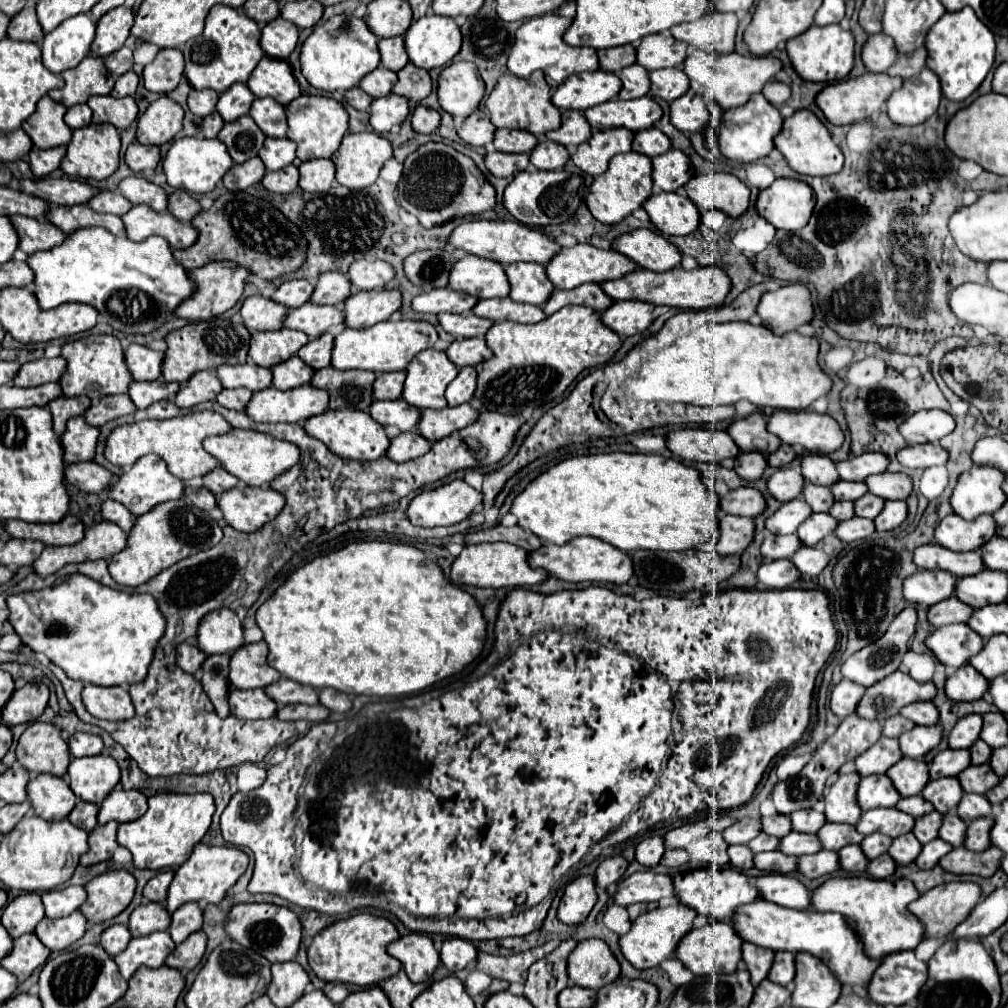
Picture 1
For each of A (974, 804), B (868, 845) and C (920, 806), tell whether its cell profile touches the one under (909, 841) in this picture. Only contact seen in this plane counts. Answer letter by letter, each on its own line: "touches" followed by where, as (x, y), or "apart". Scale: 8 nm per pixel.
A: apart
B: touches (890, 846)
C: apart

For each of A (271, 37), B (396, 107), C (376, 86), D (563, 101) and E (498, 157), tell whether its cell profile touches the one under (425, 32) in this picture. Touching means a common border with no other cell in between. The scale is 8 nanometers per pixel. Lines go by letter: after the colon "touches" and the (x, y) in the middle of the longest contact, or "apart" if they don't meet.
A: apart
B: apart
C: apart
D: apart
E: apart

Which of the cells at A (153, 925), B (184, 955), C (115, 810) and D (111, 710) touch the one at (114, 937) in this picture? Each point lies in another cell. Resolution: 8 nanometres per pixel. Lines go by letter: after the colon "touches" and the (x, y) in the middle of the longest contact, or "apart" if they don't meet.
A: touches (129, 931)
B: apart
C: apart
D: apart

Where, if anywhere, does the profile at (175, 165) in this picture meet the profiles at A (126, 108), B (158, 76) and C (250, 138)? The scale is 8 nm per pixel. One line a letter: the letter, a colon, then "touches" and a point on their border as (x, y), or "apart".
A: apart
B: apart
C: touches (226, 149)

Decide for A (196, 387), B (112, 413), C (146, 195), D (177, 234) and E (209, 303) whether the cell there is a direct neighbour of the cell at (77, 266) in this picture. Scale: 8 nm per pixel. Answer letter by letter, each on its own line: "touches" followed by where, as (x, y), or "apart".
A: apart
B: apart
C: apart
D: touches (150, 236)
E: touches (188, 296)

